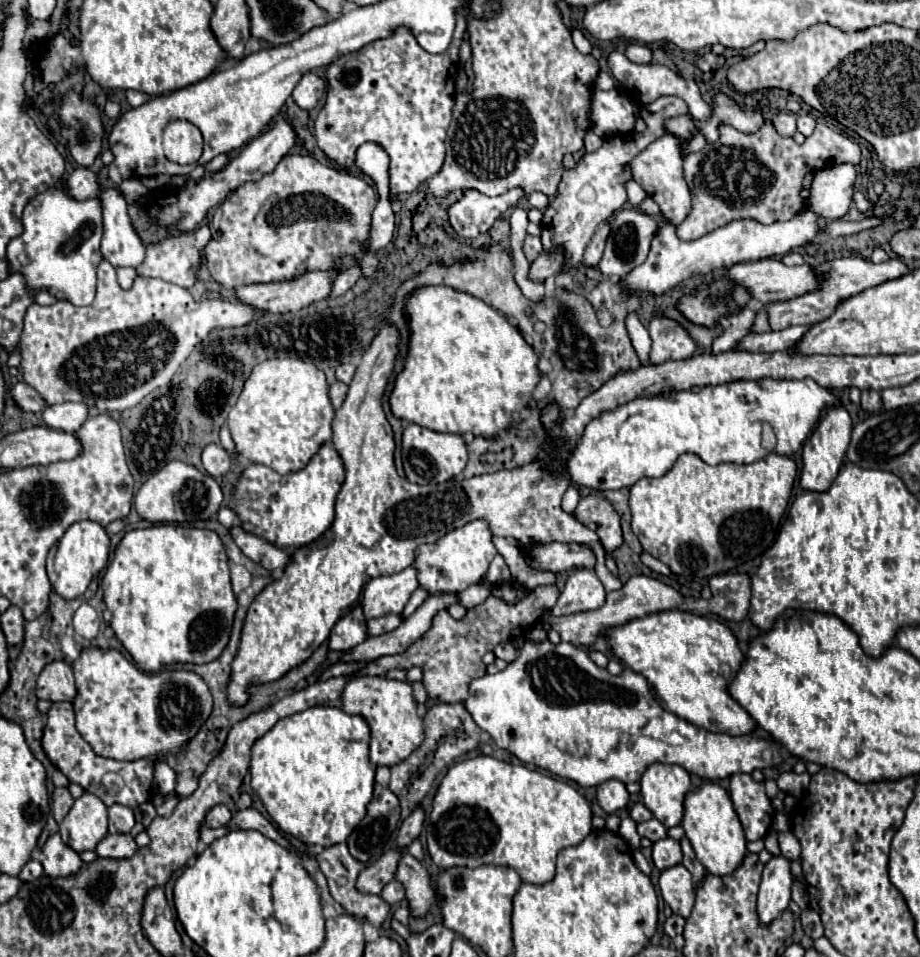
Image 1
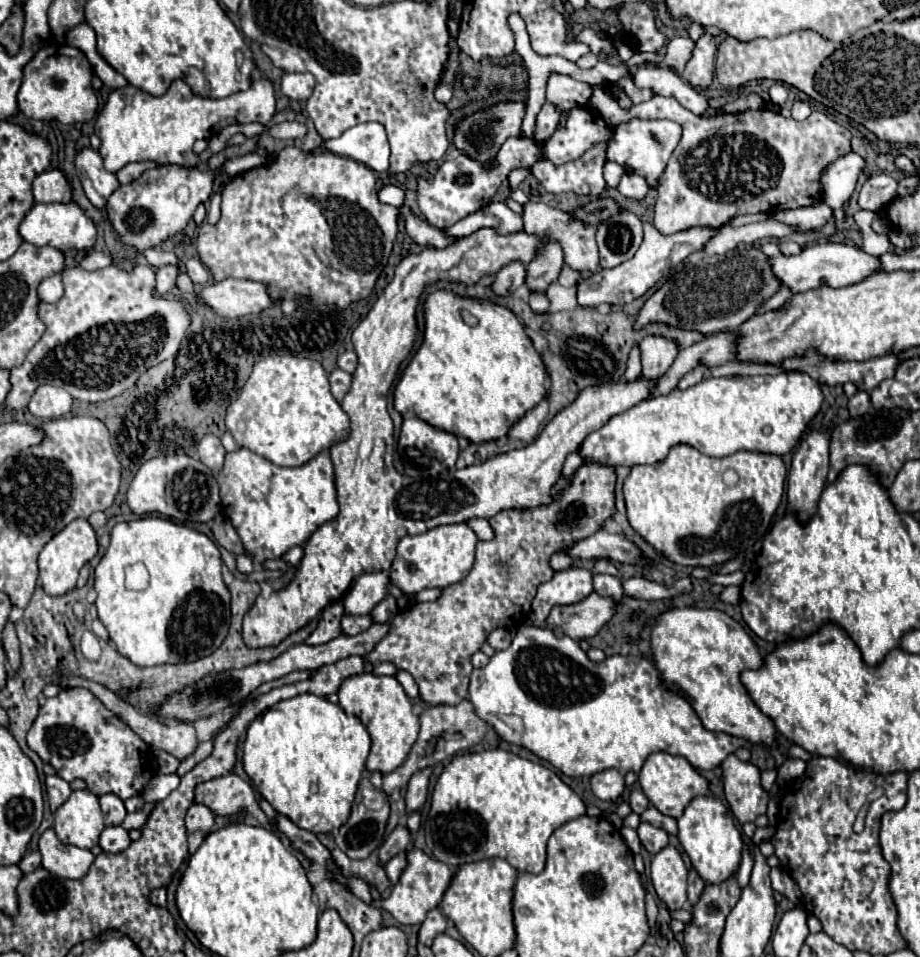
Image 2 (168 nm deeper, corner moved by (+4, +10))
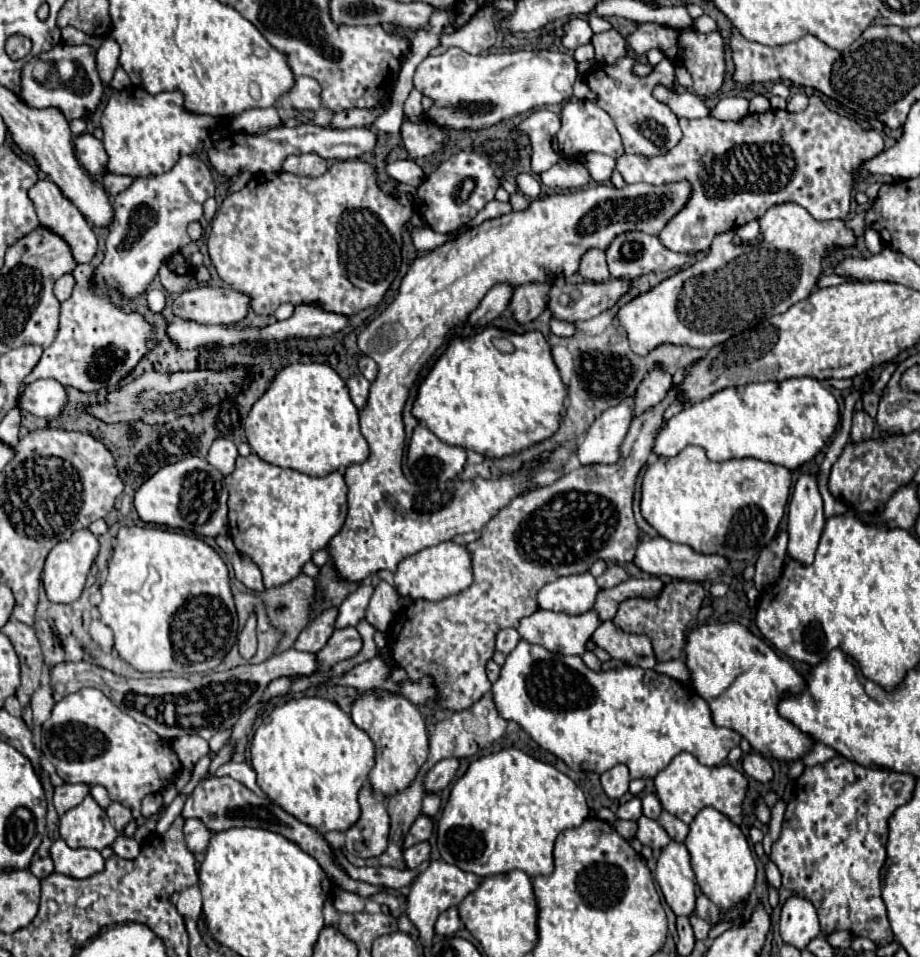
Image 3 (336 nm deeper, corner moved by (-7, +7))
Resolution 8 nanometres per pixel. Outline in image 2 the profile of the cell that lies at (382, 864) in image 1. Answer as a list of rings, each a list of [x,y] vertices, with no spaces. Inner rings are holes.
[[[398,825],[388,837],[386,841],[382,843],[380,851],[378,851],[378,857],[380,857],[380,865],[386,865],[392,857],[396,857],[398,853],[406,851],[410,847],[410,831],[402,825]]]

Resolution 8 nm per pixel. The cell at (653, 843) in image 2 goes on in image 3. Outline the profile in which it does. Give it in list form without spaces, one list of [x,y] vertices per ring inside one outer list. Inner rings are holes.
[[[641,816],[637,820],[637,840],[645,846],[651,846],[653,850],[661,850],[671,842],[671,838],[657,824],[657,820],[651,820],[651,818],[645,818],[645,816]]]

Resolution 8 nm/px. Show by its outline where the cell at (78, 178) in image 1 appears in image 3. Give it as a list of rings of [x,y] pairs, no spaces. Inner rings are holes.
[[[37,180],[37,184],[33,188],[29,188],[29,198],[35,204],[35,212],[39,218],[39,224],[49,228],[51,232],[55,232],[57,236],[61,236],[73,250],[73,258],[81,264],[81,262],[91,262],[91,258],[97,252],[97,238],[91,230],[91,226],[87,224],[87,220],[83,218],[83,214],[61,194],[61,190],[51,182],[51,180]]]

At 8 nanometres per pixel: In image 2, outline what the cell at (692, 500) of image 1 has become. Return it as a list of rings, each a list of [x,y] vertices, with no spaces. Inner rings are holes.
[[[676,445],[668,457],[656,465],[636,465],[624,481],[624,499],[628,509],[628,521],[632,529],[648,541],[668,561],[684,567],[712,567],[722,565],[738,555],[750,551],[770,529],[772,515],[784,495],[786,465],[782,457],[770,453],[738,451],[728,457],[708,457],[690,445]],[[726,469],[734,469],[740,475],[738,485],[728,487],[722,481]]]

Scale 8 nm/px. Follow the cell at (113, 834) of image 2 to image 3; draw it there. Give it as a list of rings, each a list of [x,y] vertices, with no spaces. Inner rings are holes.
[[[119,836],[117,842],[113,844],[113,850],[119,858],[125,858],[125,860],[135,860],[139,856],[139,850],[141,846],[133,840],[133,838],[127,838],[127,836]]]

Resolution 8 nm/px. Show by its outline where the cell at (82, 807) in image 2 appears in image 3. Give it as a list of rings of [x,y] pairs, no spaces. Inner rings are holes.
[[[91,796],[59,818],[59,832],[71,848],[93,850],[111,846],[119,836],[119,832],[111,826],[105,810]]]

